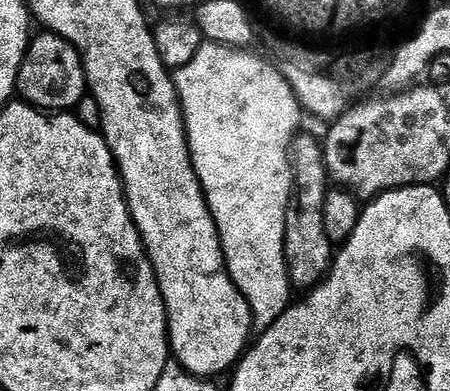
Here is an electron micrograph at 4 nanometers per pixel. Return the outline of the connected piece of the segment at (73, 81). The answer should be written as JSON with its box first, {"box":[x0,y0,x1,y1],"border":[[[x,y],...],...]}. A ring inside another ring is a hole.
{"box":[16,30,88,113],"border":[[[45,30],[28,44],[28,52],[18,73],[16,90],[23,102],[39,107],[45,113],[68,113],[76,109],[88,91],[84,61],[78,49],[61,35]]]}

